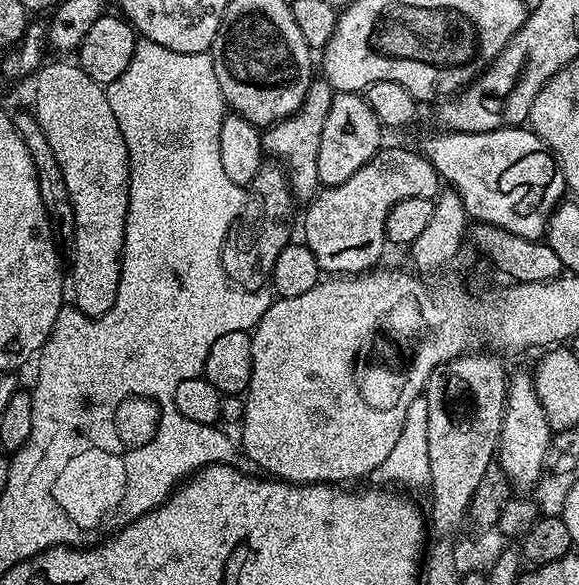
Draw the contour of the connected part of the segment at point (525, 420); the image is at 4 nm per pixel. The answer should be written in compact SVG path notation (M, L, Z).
M530 372L514 373L509 377L507 403L503 410L503 430L499 432L497 465L519 489L531 489L545 473L547 446L551 444L552 427L537 399L535 379Z

